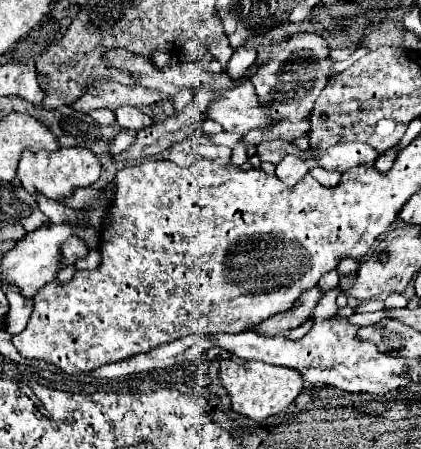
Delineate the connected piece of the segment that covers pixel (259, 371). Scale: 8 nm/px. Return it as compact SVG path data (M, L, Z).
M220 359L220 381L226 393L230 395L230 409L244 417L250 417L256 423L282 413L302 391L302 375L288 367L274 367L262 361L242 361Z

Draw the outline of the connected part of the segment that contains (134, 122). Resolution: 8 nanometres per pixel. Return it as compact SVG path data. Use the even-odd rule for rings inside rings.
M118 107L114 111L114 115L116 115L116 123L120 127L132 129L132 131L138 131L138 129L152 125L152 119L148 115L144 115L140 109L134 109L134 107Z

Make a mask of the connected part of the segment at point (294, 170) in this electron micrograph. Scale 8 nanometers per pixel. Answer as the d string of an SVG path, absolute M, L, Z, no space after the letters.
M286 155L286 157L276 165L276 177L278 177L282 183L290 185L290 187L296 185L308 171L310 171L308 165L306 165L302 159L294 157L294 155Z

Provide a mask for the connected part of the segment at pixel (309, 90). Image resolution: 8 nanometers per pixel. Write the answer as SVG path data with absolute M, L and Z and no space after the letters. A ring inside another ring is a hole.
M298 33L290 37L290 41L282 45L270 45L270 47L258 47L258 61L264 63L258 67L258 73L250 79L256 87L256 93L262 101L262 105L274 113L280 121L274 123L274 127L268 129L258 129L250 131L242 143L238 143L232 151L232 163L234 165L244 165L244 153L246 153L246 143L262 143L270 139L284 139L284 141L294 141L298 137L304 137L310 131L310 115L312 107L324 89L328 81L328 71L334 65L334 61L328 57L330 49L326 45L326 39L316 35L316 33Z

